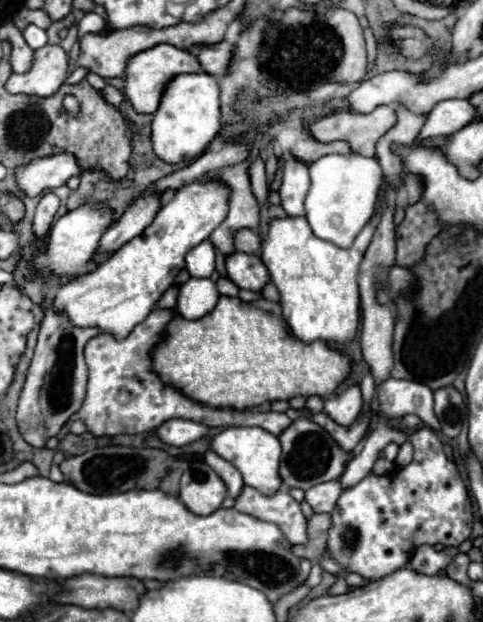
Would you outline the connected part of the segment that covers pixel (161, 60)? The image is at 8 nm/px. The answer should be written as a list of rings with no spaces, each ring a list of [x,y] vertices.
[[[168,43],[156,45],[148,51],[134,55],[128,61],[128,67],[126,67],[126,97],[130,99],[132,107],[138,113],[154,113],[160,107],[160,99],[164,95],[168,81],[172,81],[176,75],[182,75],[182,73],[200,73],[200,63],[196,63],[196,57],[190,51],[178,49],[178,47],[168,45]]]

